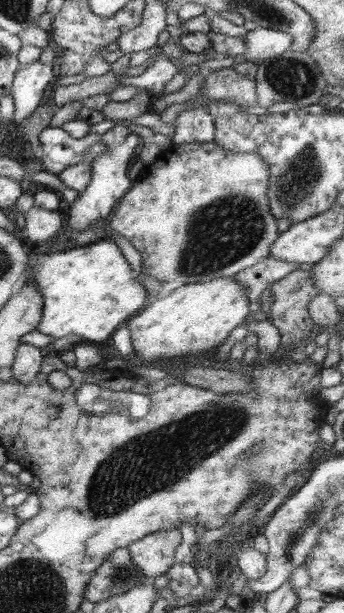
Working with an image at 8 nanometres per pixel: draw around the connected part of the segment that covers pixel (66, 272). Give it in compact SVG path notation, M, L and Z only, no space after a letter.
M110 238L83 246L73 244L72 248L57 252L41 252L41 249L36 249L30 252L27 258L24 280L27 279L33 283L33 287L37 287L43 301L42 322L38 331L43 335L53 336L54 339L79 335L85 342L107 342L108 336L113 336L119 327L130 320L130 317L142 312L147 300L154 299L149 298L147 288L130 268L129 262L121 253L121 248Z

